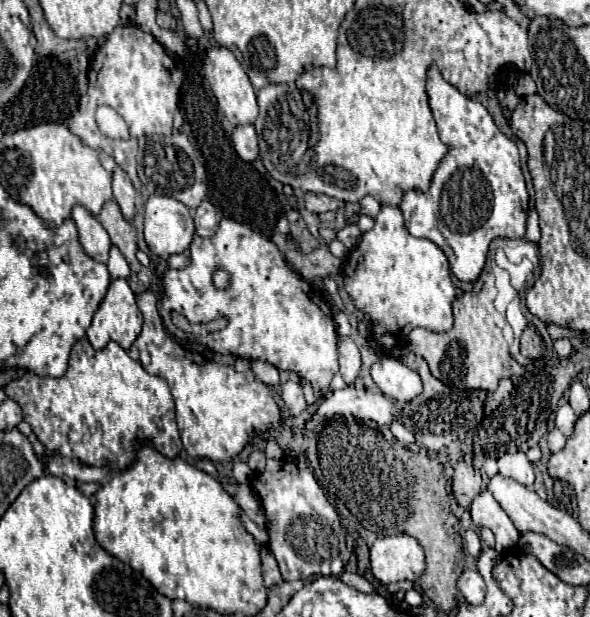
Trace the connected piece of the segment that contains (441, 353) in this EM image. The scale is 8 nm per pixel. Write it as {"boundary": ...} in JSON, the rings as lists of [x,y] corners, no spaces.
{"boundary":[[[482,272],[474,282],[472,292],[464,292],[454,302],[454,328],[436,334],[424,328],[414,328],[408,334],[408,342],[414,354],[420,354],[434,378],[444,382],[446,386],[454,386],[460,390],[496,390],[502,376],[510,376],[514,368],[514,360],[508,354],[508,342],[504,338],[504,316],[494,308],[494,298],[498,294],[494,286],[494,276],[490,272]]]}

